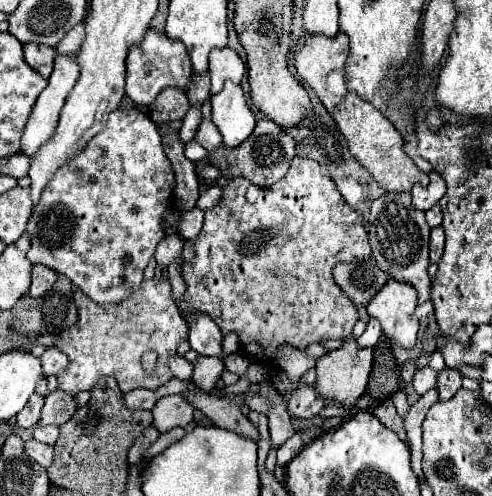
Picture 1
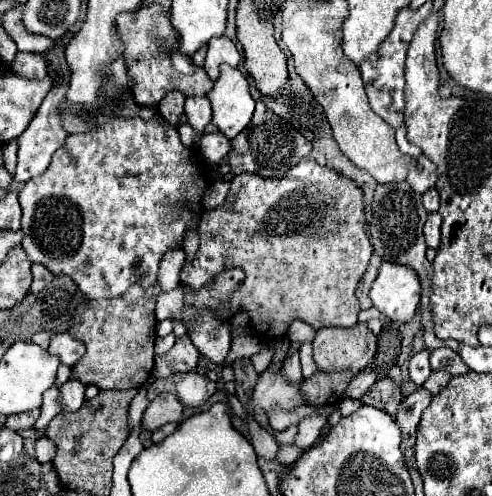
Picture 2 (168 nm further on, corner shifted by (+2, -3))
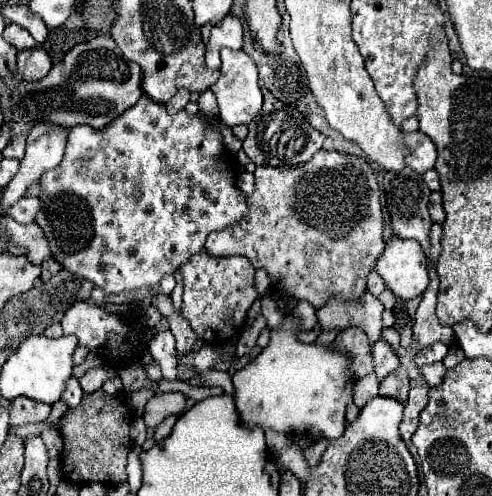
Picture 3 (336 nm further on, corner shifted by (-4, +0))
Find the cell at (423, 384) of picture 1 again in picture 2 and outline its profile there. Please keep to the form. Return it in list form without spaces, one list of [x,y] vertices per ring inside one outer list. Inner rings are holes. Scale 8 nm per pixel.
[[[423,349],[419,353],[415,353],[409,359],[409,377],[415,385],[423,385],[425,379],[431,375],[431,365],[429,365],[429,349]]]

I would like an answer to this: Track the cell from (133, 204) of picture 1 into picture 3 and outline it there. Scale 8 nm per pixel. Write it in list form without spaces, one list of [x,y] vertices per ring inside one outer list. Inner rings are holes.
[[[179,88],[165,104],[165,110],[163,104],[143,96],[131,110],[115,118],[107,130],[91,130],[89,126],[71,128],[61,164],[39,180],[41,210],[35,216],[35,224],[45,232],[53,258],[65,270],[91,280],[105,294],[157,286],[165,274],[173,274],[187,262],[193,238],[205,240],[211,230],[223,230],[247,212],[245,194],[237,190],[231,168],[225,162],[227,152],[219,132],[221,122],[205,120],[199,114],[191,118],[183,110],[189,98],[189,90]]]

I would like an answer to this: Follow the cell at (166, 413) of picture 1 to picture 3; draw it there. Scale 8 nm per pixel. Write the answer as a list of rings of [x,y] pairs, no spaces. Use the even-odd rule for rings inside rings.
[[[179,392],[169,394],[155,394],[147,406],[143,420],[149,428],[155,428],[159,422],[163,422],[167,416],[181,416],[185,412],[185,396]]]

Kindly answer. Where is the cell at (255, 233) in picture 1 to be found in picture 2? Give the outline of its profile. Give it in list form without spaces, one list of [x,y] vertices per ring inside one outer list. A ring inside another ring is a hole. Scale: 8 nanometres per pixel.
[[[311,157],[301,159],[291,171],[285,173],[285,177],[265,179],[257,173],[235,175],[225,203],[203,213],[197,225],[201,245],[195,259],[185,263],[181,271],[181,283],[191,289],[199,289],[213,281],[219,271],[241,267],[245,271],[245,281],[229,301],[231,315],[239,309],[245,309],[251,317],[255,335],[267,343],[283,337],[293,319],[301,319],[313,329],[327,325],[353,327],[359,313],[355,289],[373,255],[363,201],[363,191],[355,185],[353,179],[319,165]]]

